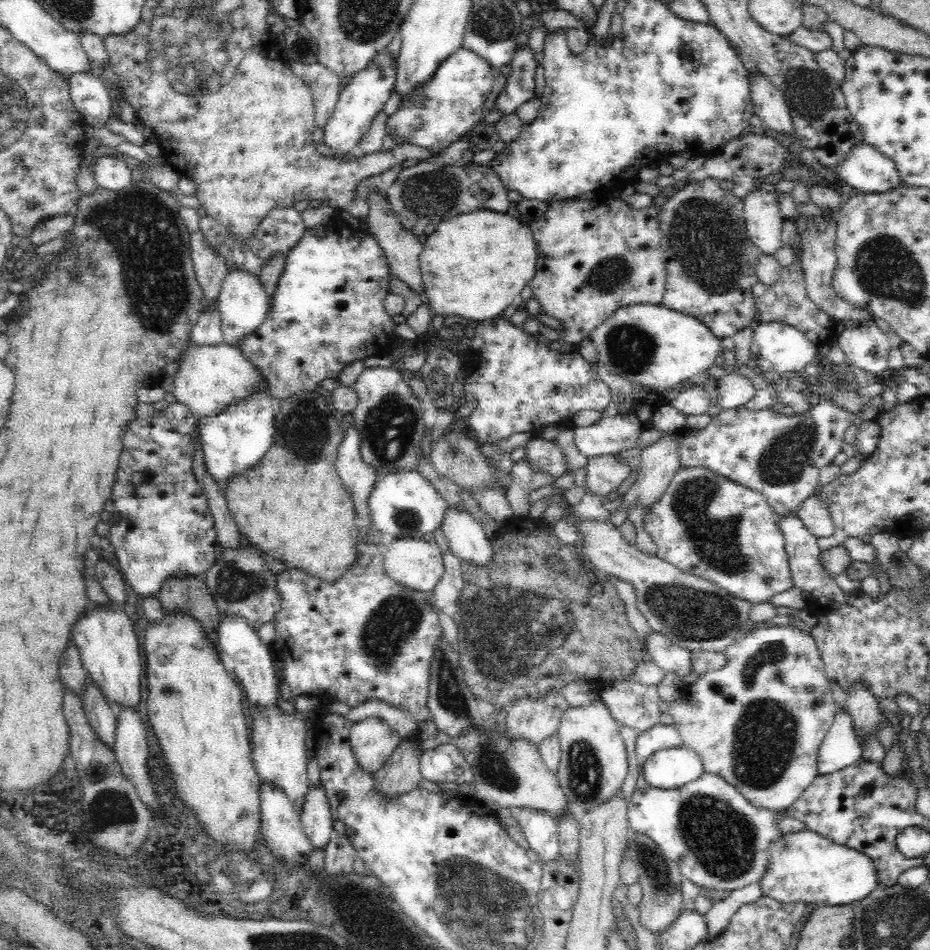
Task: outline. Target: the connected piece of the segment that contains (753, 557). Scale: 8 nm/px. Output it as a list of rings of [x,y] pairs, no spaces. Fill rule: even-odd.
[[[680,468],[666,494],[660,496],[660,502],[644,514],[642,526],[658,546],[656,558],[666,560],[686,574],[696,574],[714,582],[722,590],[730,592],[730,596],[762,604],[770,602],[776,594],[786,594],[794,588],[786,554],[786,540],[774,512],[768,506],[766,496],[714,472],[706,472],[704,468]]]

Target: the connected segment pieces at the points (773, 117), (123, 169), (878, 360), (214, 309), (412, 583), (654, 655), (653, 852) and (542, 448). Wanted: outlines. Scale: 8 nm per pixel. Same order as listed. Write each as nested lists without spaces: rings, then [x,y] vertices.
[[[750,72],[750,82],[754,82],[754,88],[752,88],[752,104],[754,104],[754,114],[762,118],[764,122],[764,128],[766,130],[776,130],[776,132],[782,132],[782,134],[794,134],[796,138],[796,132],[792,128],[792,116],[790,116],[790,108],[784,100],[784,94],[776,90],[774,84],[770,84],[770,80],[762,74],[752,74]]]
[[[100,156],[94,164],[94,178],[100,190],[118,192],[136,180],[136,172],[130,170],[120,156]]]
[[[862,322],[858,328],[840,328],[836,344],[844,350],[848,364],[872,372],[870,378],[880,380],[880,376],[888,370],[890,348],[894,348],[896,340],[890,334],[884,334],[876,322]]]
[[[218,300],[216,304],[210,304],[198,324],[192,328],[190,332],[190,344],[192,346],[218,346],[222,344],[222,318],[220,318],[220,310],[218,310]]]
[[[432,538],[394,540],[390,546],[384,548],[384,568],[392,580],[404,584],[408,590],[428,594],[444,576],[444,554]]]
[[[652,632],[646,638],[646,654],[656,662],[666,674],[676,672],[682,680],[692,672],[692,660],[690,650],[682,648],[678,644],[672,644],[664,634]]]
[[[628,830],[628,850],[626,856],[632,858],[638,868],[640,868],[640,886],[644,890],[644,902],[638,906],[640,910],[640,924],[650,930],[652,934],[660,932],[664,934],[666,928],[670,928],[670,924],[674,924],[674,920],[678,920],[678,916],[682,916],[684,908],[682,908],[682,870],[676,862],[668,860],[664,856],[664,852],[648,838],[642,834],[634,834]]]
[[[532,438],[526,444],[526,458],[524,462],[528,462],[536,472],[548,474],[550,478],[558,480],[564,476],[564,472],[568,472],[568,464],[566,458],[562,454],[562,448],[556,442],[548,442],[542,438]]]

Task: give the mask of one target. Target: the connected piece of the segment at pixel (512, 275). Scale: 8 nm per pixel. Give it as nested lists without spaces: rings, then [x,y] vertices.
[[[478,210],[478,212],[470,212],[470,214],[462,214],[454,220],[448,220],[448,222],[438,222],[438,228],[428,236],[424,248],[422,248],[422,254],[420,254],[420,274],[422,274],[422,282],[424,282],[424,300],[428,304],[428,308],[432,308],[436,314],[440,316],[462,316],[462,318],[470,318],[470,320],[478,320],[478,322],[484,322],[488,318],[496,318],[496,316],[502,316],[502,312],[512,304],[512,300],[534,280],[534,274],[536,274],[536,264],[538,264],[538,250],[536,250],[536,240],[534,240],[534,234],[532,234],[532,228],[530,226],[524,226],[520,220],[508,216],[508,214],[502,214],[502,212],[492,212],[492,210]]]

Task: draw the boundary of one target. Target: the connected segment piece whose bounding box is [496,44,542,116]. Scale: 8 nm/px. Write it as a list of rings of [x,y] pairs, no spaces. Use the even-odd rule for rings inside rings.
[[[528,44],[514,54],[514,58],[510,62],[512,76],[496,100],[496,112],[504,114],[504,116],[514,114],[522,104],[536,98],[534,96],[534,90],[536,90],[534,78],[536,78],[536,70],[542,64],[534,56],[536,54]]]

